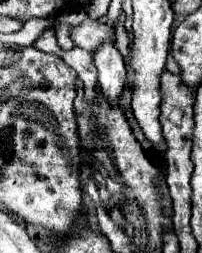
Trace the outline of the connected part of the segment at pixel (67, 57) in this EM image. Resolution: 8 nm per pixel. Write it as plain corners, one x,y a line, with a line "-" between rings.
74,47
70,51
58,49
56,51
58,57
62,57
72,69
76,69
78,77
84,83
84,97
88,97
90,101
98,99
98,85
96,85
96,65
92,63
92,51
84,51
80,47

